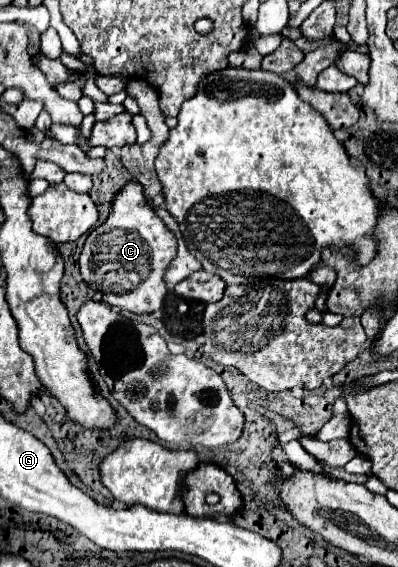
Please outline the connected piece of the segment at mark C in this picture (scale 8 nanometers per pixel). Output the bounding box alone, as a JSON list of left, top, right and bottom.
[78,182,176,314]

